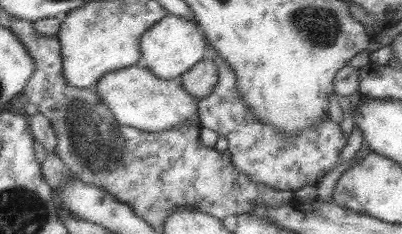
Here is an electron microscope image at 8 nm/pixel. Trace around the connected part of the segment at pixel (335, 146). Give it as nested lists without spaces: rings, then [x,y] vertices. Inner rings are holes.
[[[213,51],[212,61],[218,68],[218,81],[209,96],[197,101],[200,127],[225,137],[233,166],[255,182],[278,191],[295,192],[307,184],[317,187],[323,176],[339,164],[339,157],[347,144],[347,137],[341,134],[338,124],[327,117],[297,134],[281,134],[273,126],[255,118],[243,104],[237,90],[237,75],[217,51]]]

